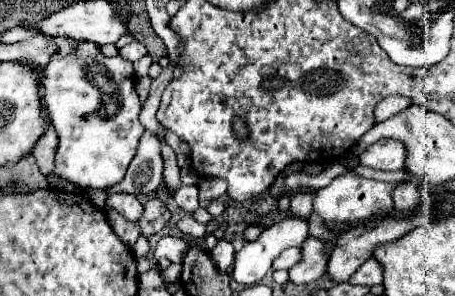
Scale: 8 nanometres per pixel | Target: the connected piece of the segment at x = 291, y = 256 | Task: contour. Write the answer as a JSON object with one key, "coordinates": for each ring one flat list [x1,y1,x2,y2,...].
{"coordinates":[[286,249,286,251,282,251,280,257,274,259,272,267,274,269,290,269,294,263,298,263,298,257,300,257,300,249]]}

